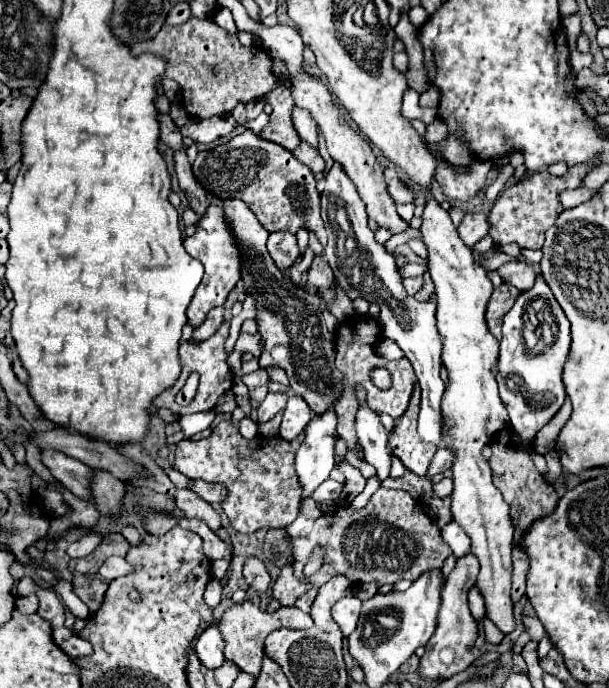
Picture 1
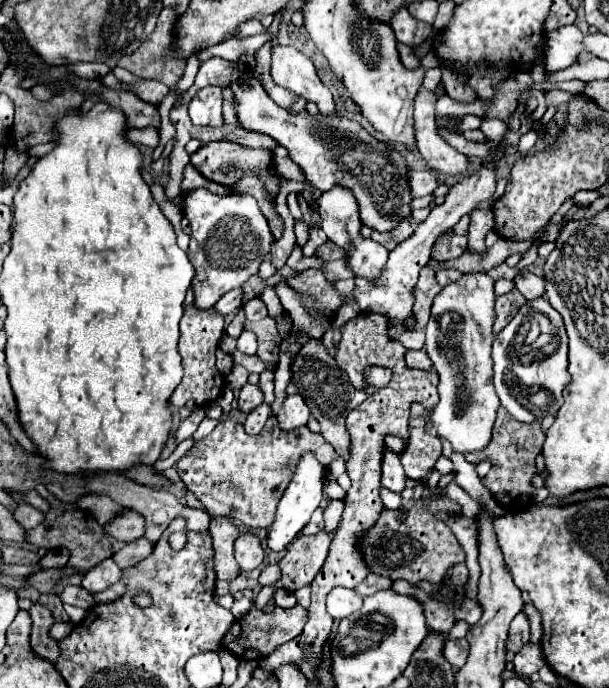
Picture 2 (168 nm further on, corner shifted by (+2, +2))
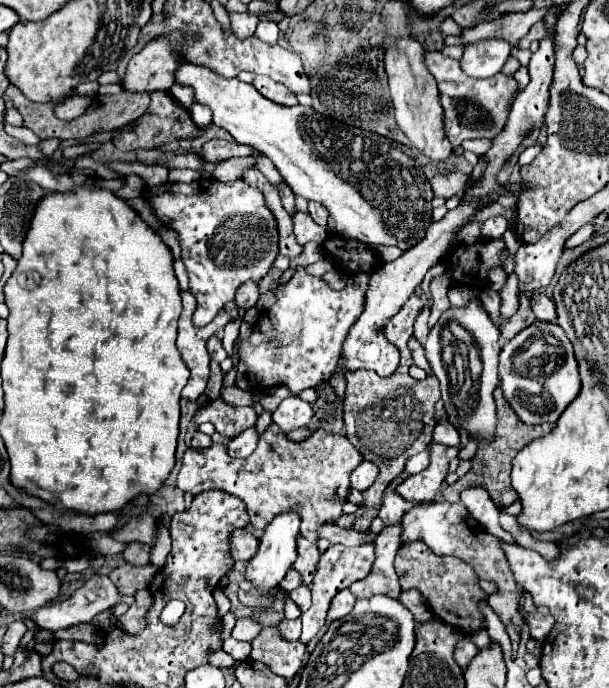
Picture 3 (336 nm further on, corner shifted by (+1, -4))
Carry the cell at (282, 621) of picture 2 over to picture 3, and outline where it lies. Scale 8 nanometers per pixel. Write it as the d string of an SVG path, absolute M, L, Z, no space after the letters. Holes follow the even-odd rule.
M284 619L282 623L278 623L278 631L282 631L284 639L298 641L300 639L300 619L294 619L294 621Z

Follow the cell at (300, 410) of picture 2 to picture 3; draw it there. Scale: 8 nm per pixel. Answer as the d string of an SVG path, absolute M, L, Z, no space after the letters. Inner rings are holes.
M292 395L292 397L288 397L288 399L284 399L280 403L280 407L272 413L272 419L284 433L290 433L290 431L294 431L298 427L308 425L312 415L314 415L312 405L302 401L300 397Z

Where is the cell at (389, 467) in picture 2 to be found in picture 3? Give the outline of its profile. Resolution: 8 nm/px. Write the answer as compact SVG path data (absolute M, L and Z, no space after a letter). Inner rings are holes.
M384 493L378 517L386 525L392 525L392 523L398 523L408 509L410 509L410 503L406 503L398 493Z

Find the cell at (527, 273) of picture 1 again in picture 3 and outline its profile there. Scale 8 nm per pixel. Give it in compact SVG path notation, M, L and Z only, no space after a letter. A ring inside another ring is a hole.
M534 293L530 297L530 303L532 303L532 311L534 311L536 319L540 319L540 321L556 321L556 307L554 307L554 301L548 295Z

